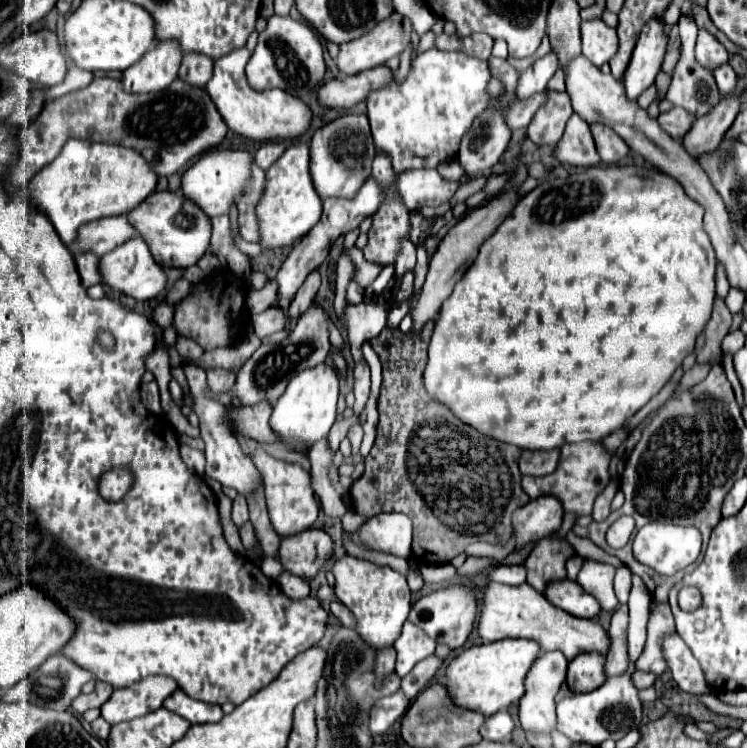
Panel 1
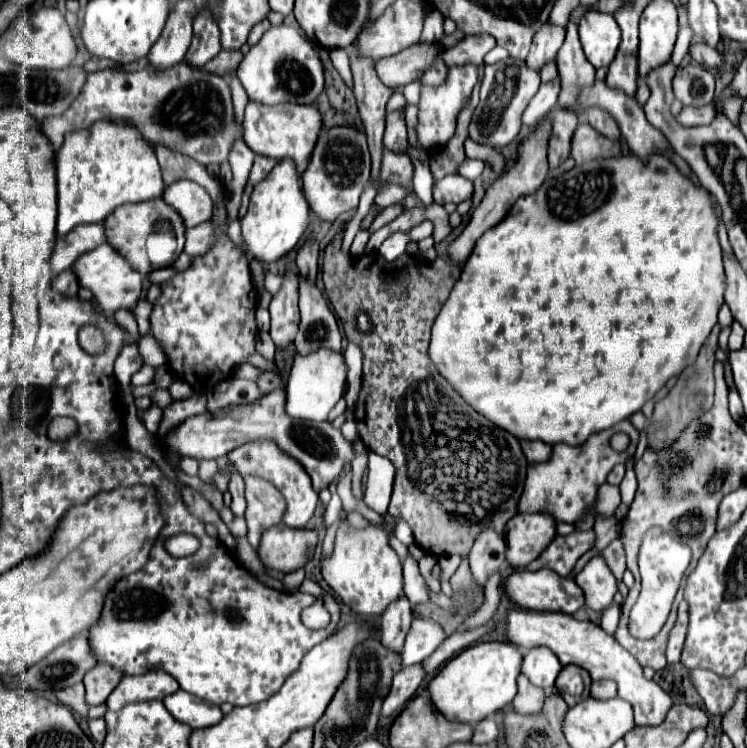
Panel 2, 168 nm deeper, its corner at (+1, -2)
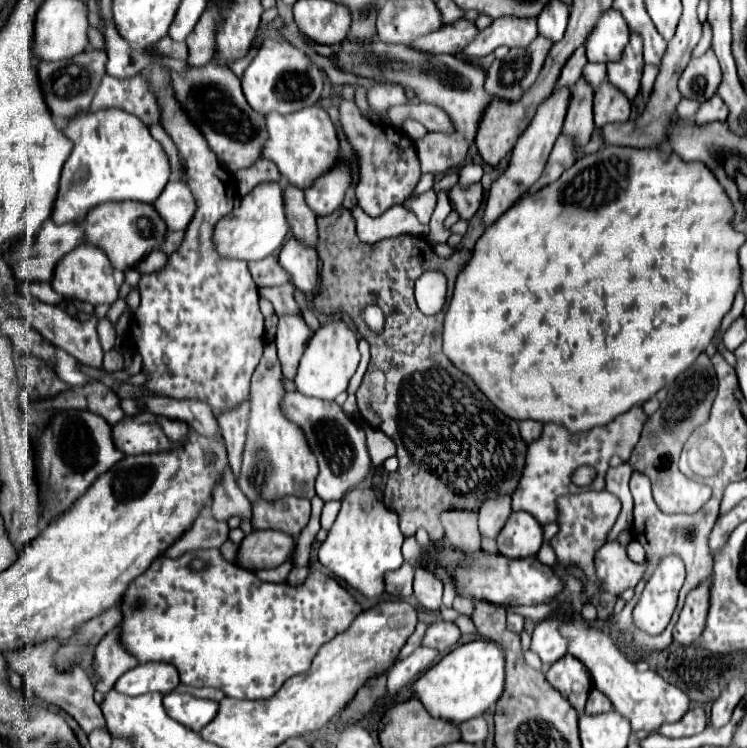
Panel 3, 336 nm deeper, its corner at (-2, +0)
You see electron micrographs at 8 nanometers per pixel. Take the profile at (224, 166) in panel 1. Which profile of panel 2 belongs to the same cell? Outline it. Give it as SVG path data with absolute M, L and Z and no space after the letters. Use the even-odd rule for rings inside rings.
M193 181L171 183L163 193L163 201L181 215L185 229L201 225L211 219L213 201L209 193Z

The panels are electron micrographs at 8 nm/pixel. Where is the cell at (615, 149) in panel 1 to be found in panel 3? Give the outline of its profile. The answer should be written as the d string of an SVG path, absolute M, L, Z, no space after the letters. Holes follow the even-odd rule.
M604 81L594 91L594 123L602 127L606 123L624 123L630 115L630 101L622 91Z

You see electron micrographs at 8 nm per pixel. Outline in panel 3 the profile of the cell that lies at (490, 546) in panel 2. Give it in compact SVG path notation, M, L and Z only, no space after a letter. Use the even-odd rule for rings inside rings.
M494 495L494 497L488 497L480 511L478 511L478 527L480 527L480 533L484 537L492 537L496 539L500 535L500 529L504 527L508 515L512 513L510 509L510 497L506 495Z

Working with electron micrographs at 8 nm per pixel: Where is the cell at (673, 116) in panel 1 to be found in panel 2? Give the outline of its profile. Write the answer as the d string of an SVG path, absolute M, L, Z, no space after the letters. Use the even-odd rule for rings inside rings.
M707 103L701 107L683 107L677 121L683 127L697 127L697 125L709 125L715 119L715 115L717 115L715 103Z

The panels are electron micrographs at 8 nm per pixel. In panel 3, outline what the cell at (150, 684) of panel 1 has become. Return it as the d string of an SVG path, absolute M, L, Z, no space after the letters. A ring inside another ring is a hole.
M142 663L126 671L114 685L118 693L136 697L150 691L170 693L180 685L178 671L170 663Z

